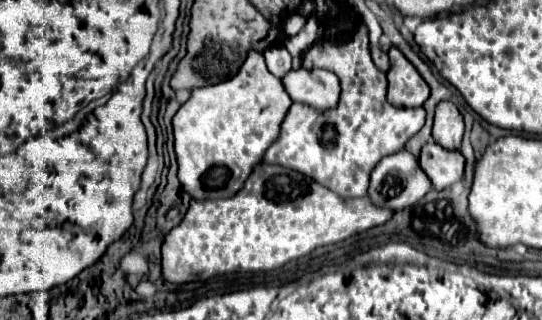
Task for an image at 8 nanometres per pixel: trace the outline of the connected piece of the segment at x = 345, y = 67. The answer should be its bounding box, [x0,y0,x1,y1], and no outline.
[263,22,425,198]

